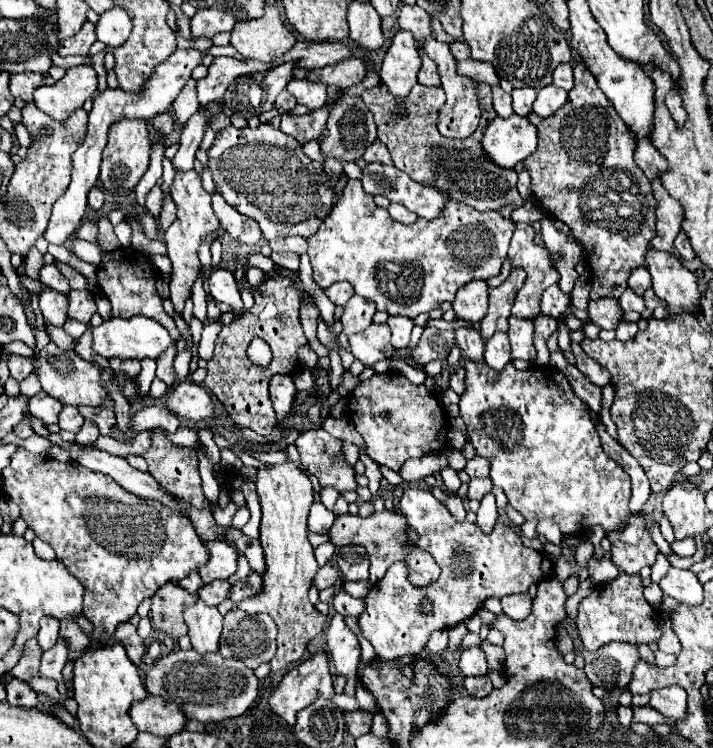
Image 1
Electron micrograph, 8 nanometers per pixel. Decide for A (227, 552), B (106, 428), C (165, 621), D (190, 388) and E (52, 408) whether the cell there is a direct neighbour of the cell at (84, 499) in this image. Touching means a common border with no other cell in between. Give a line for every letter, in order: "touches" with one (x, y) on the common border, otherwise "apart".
A: touches (208, 555)
B: apart
C: touches (164, 584)
D: apart
E: apart

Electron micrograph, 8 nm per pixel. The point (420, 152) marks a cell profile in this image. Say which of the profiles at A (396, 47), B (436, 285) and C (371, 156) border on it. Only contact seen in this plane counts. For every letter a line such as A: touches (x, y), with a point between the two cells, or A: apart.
A: touches (393, 94)
B: touches (466, 204)
C: touches (387, 149)

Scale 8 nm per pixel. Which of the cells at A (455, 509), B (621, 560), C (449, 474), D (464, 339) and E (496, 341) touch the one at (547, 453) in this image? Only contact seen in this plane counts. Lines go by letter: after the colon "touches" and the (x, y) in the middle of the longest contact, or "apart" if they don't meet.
A: apart
B: touches (620, 529)
C: apart
D: touches (472, 359)
E: touches (494, 368)

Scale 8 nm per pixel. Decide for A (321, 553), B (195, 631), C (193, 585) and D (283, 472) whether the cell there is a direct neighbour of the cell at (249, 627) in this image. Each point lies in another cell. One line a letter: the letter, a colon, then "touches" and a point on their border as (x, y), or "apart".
A: apart
B: touches (220, 634)
C: apart
D: touches (272, 620)

